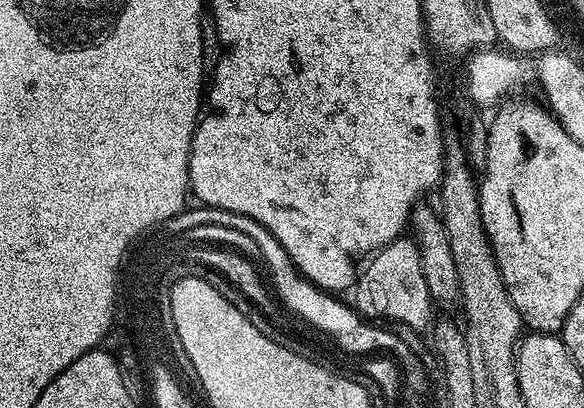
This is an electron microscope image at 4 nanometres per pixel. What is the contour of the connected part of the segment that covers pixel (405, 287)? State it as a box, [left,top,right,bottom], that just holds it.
[352,236,436,332]

